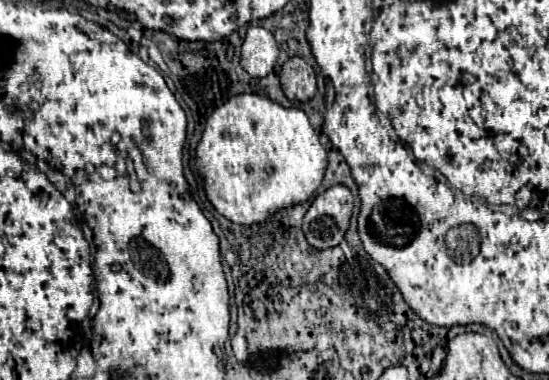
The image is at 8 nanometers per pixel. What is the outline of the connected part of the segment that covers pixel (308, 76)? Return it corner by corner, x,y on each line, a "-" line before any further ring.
292,56
284,62
280,82
282,82
282,90
288,100
294,98
294,100
306,102
316,94
314,68
298,56

